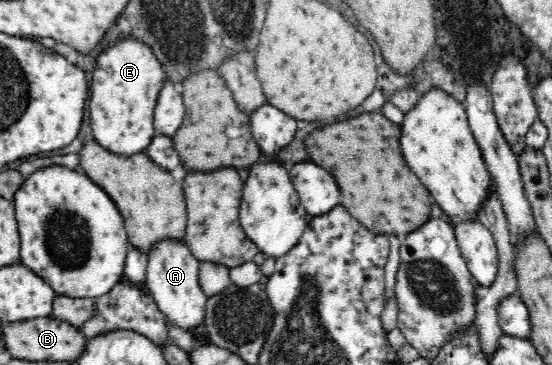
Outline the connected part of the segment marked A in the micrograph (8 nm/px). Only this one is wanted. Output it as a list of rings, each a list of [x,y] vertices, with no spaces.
[[[165,239],[157,243],[155,249],[148,255],[145,281],[145,291],[153,298],[158,310],[164,315],[166,323],[196,336],[202,331],[205,323],[208,300],[198,282],[199,263],[185,240],[179,243],[172,239]]]

